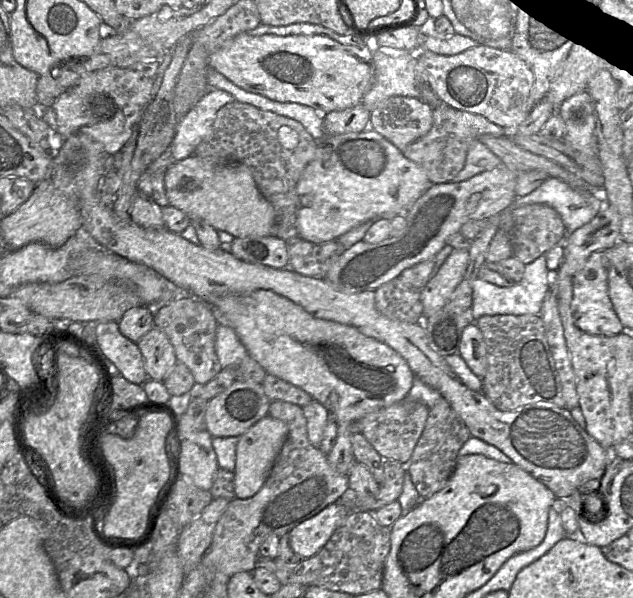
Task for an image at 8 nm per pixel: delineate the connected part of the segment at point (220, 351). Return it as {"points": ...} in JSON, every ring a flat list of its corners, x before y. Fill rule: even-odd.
{"points":[[226,325,216,328,215,352,222,368,236,368,248,354,236,332]]}

